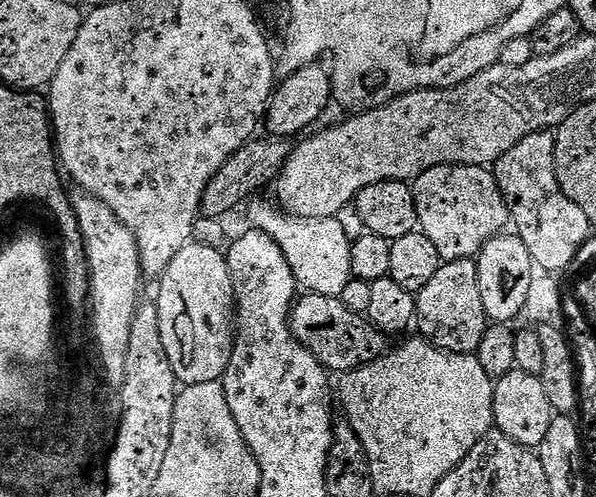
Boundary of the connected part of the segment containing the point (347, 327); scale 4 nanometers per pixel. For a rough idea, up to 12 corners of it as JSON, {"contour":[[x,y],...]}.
{"contour":[[305,294],[293,337],[333,374],[384,356],[386,333],[335,296]]}

